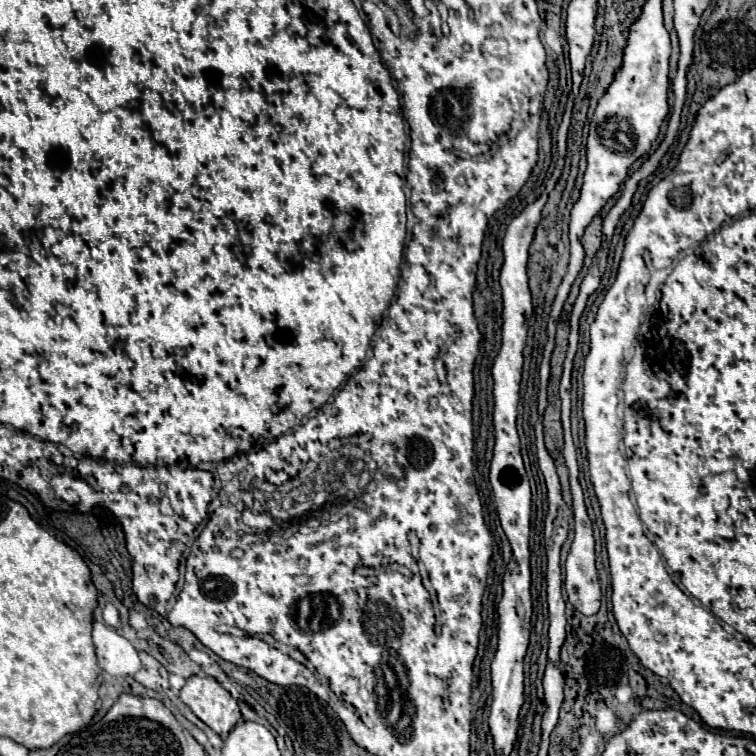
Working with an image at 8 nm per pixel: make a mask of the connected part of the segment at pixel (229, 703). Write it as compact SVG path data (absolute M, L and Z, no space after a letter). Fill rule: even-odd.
M190 676L180 690L180 700L222 738L240 722L238 702L212 676Z

